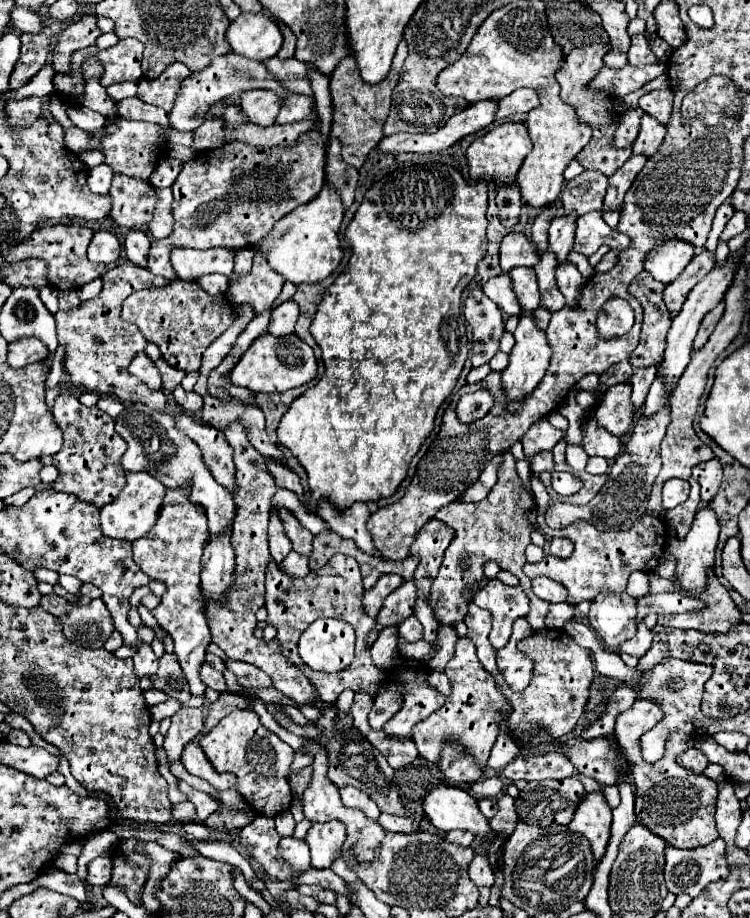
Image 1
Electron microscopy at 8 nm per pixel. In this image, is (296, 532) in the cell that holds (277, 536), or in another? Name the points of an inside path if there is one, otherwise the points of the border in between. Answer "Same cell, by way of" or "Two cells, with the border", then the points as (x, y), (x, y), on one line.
Two cells, with the border (276, 507), (279, 512), (280, 522), (283, 522), (285, 533), (287, 534), (287, 537), (291, 540), (292, 550)

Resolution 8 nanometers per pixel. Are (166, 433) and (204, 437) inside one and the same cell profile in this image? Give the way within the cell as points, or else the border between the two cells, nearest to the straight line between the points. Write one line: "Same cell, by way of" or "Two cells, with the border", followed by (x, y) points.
Two cells, with the border (173, 413), (175, 427), (179, 428), (179, 431), (190, 437), (200, 447), (204, 462), (215, 476), (216, 482), (227, 487), (229, 491), (234, 492)

